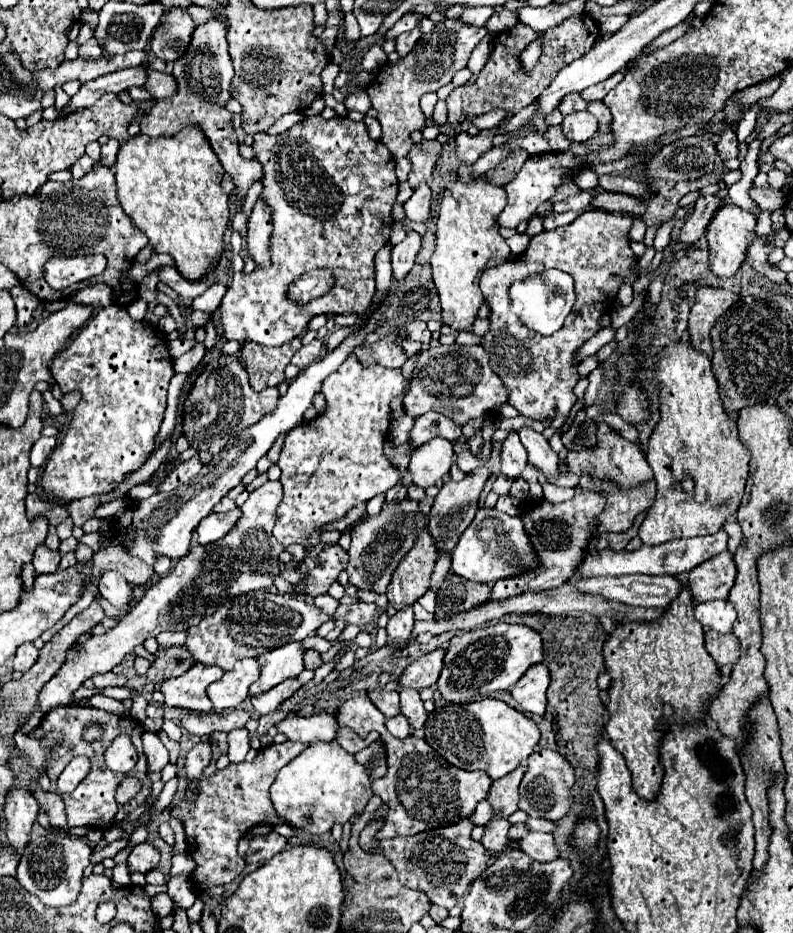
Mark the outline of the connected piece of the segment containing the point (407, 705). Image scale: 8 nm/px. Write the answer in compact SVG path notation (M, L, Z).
M400 690L400 706L402 706L402 714L410 720L412 728L422 728L426 718L428 718L428 712L424 708L424 702L420 698L420 692L418 690Z

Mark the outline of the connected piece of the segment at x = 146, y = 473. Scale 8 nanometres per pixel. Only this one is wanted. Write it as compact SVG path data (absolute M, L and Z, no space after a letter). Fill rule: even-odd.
M172 436L168 437L161 448L155 454L153 454L151 458L148 459L139 470L134 472L129 479L125 480L118 486L116 492L113 494L104 495L99 506L107 502L117 500L120 497L125 497L127 491L132 486L144 483L151 475L153 475L155 471L160 467L160 464L166 460L172 445L171 439Z

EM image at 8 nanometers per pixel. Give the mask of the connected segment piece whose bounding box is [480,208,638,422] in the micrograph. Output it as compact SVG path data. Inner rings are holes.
M590 208L568 226L546 230L534 236L526 252L512 262L504 262L500 266L484 270L480 278L480 290L486 304L490 306L490 330L482 336L482 346L490 354L490 364L494 364L494 372L508 388L508 402L516 406L522 416L544 422L560 414L568 416L574 408L574 386L578 382L578 362L574 354L586 340L590 340L598 332L600 318L608 310L608 292L612 306L624 278L628 278L638 264L630 248L630 226L632 218L628 214L606 214L606 210ZM548 268L558 268L572 274L572 278L576 278L578 298L562 330L552 336L540 336L520 324L516 314L510 312L508 288L514 280L524 280L532 272Z

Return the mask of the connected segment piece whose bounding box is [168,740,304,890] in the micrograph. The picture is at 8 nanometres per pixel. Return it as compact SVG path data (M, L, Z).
M286 740L284 744L270 744L264 750L258 752L258 756L252 762L240 762L240 764L228 764L224 770L216 770L214 774L206 776L204 768L210 764L212 758L212 746L208 742L196 744L188 756L186 756L186 776L188 782L196 782L198 794L192 802L186 800L186 796L180 800L178 806L170 806L172 818L178 818L186 832L188 852L192 854L196 862L194 882L200 890L208 890L212 886L228 884L232 882L242 870L244 870L244 858L238 856L236 846L246 832L256 824L268 824L272 828L284 824L284 818L280 818L270 802L270 786L276 780L276 774L292 762L304 746L300 742Z

